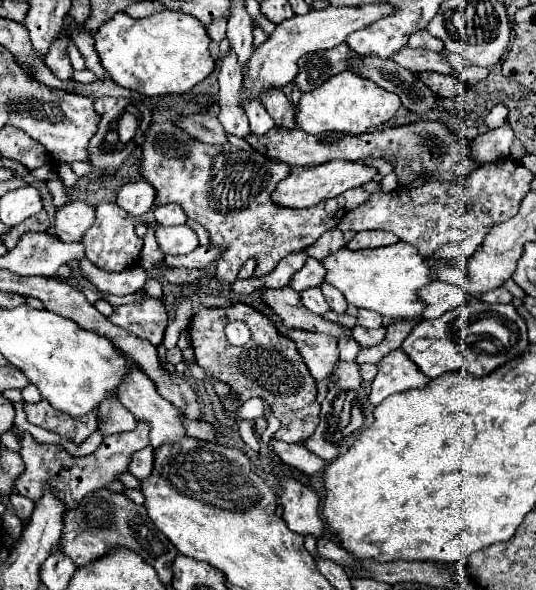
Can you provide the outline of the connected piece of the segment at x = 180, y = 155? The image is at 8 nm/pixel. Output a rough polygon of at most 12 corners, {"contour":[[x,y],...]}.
{"contour":[[153,113],[139,173],[221,247],[217,277],[255,277],[369,199],[271,199],[285,163],[187,139]]}

